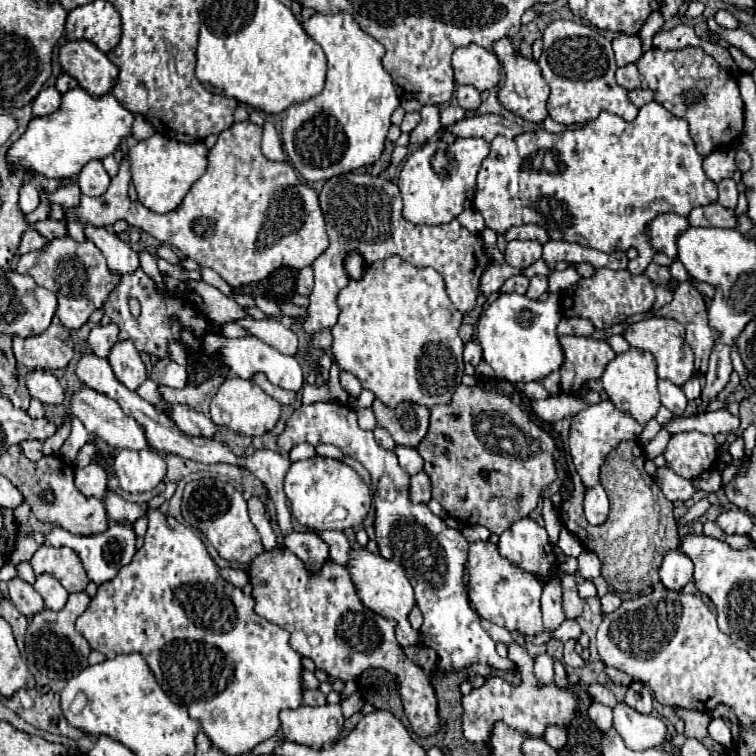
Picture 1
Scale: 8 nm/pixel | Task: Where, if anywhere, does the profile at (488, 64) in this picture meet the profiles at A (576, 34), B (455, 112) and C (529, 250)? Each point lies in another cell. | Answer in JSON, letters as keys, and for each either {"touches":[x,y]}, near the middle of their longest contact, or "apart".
{"A":"apart","B":"apart","C":"apart"}

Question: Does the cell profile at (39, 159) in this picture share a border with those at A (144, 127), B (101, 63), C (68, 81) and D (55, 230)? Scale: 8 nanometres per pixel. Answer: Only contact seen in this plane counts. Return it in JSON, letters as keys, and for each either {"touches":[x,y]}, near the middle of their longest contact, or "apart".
{"A":{"touches":[132,127]},"B":{"touches":[93,95]},"C":{"touches":[70,89]},"D":"apart"}

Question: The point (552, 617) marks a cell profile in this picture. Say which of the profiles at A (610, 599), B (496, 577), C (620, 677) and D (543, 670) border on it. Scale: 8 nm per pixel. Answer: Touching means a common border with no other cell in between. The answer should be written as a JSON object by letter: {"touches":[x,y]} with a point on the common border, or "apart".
{"A":"apart","B":{"touches":[540,607]},"C":"apart","D":"apart"}

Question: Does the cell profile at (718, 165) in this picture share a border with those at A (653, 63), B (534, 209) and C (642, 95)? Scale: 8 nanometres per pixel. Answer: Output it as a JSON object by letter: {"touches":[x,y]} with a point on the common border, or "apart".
{"A":{"touches":[719,149]},"B":{"touches":[706,174]},"C":"apart"}

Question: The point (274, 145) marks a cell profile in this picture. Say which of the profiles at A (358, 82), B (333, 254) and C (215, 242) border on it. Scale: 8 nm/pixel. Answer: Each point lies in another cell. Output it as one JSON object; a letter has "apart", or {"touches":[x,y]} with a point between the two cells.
{"A":{"touches":[281,142]},"B":"apart","C":{"touches":[263,153]}}

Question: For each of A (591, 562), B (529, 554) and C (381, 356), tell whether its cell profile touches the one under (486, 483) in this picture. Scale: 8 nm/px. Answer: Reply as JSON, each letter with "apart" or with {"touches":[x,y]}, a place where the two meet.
{"A":"apart","B":{"touches":[513,523]},"C":{"touches":[449,401]}}

